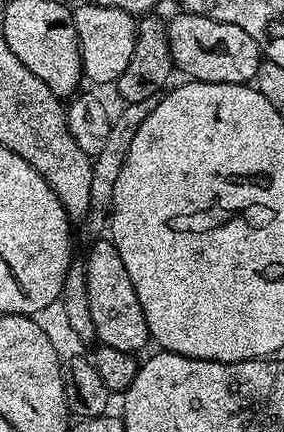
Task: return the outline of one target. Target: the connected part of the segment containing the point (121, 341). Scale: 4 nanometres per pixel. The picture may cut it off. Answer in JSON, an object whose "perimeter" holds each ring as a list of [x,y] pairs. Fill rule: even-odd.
{"perimeter":[[[105,236],[98,237],[84,255],[87,276],[87,301],[91,303],[91,320],[95,320],[96,341],[103,346],[119,348],[119,352],[137,354],[151,339],[139,296],[135,296],[135,284],[127,276],[127,267],[119,256],[119,248]]]}

